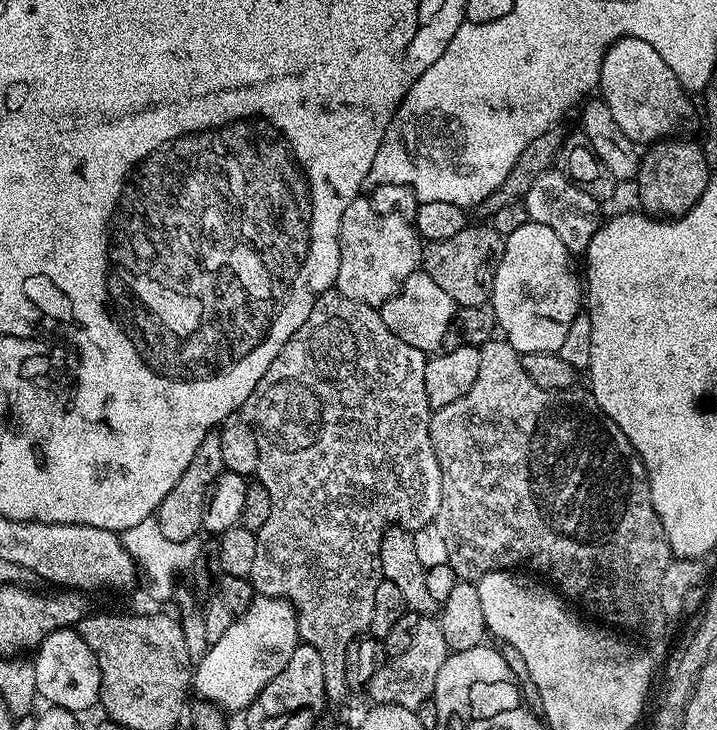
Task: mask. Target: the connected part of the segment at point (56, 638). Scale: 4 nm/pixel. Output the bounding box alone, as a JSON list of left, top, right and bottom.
[34,628,100,714]

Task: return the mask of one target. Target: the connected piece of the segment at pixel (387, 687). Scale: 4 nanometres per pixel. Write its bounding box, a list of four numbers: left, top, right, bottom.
[366,614,449,710]

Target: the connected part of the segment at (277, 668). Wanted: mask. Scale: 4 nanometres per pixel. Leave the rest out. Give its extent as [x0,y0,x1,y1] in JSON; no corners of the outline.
[194,595,301,713]

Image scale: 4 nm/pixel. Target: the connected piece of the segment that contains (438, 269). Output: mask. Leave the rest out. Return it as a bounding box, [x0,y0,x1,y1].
[422,223,505,307]

